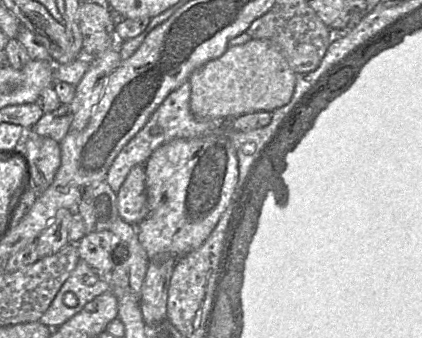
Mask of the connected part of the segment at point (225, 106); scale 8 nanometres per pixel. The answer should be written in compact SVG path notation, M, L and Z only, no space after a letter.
M251 39L241 44L228 46L216 59L210 60L189 76L191 84L190 110L196 118L232 120L233 118L258 111L272 112L287 104L295 87L296 73L278 47L269 40Z

